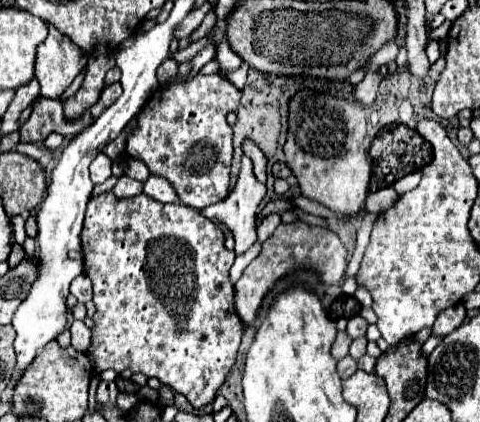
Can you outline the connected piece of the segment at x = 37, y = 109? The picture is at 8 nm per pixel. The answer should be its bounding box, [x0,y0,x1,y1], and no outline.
[19,97,91,143]

